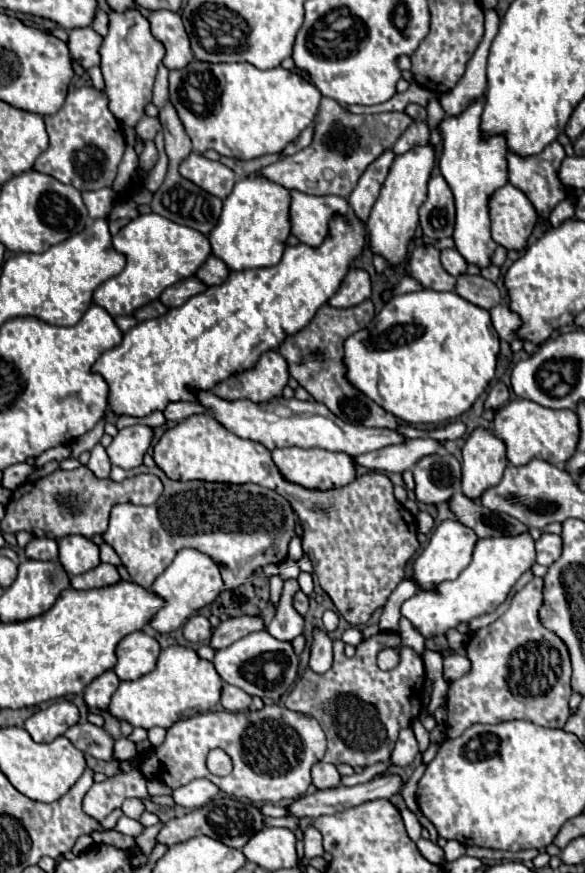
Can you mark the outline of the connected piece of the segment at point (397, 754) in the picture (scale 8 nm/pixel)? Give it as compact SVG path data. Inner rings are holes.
M407 726L399 734L399 740L397 740L397 744L393 748L393 754L391 754L391 762L397 764L397 766L407 766L407 764L413 762L413 758L415 758L417 752L419 752L419 744L415 740L413 728Z

